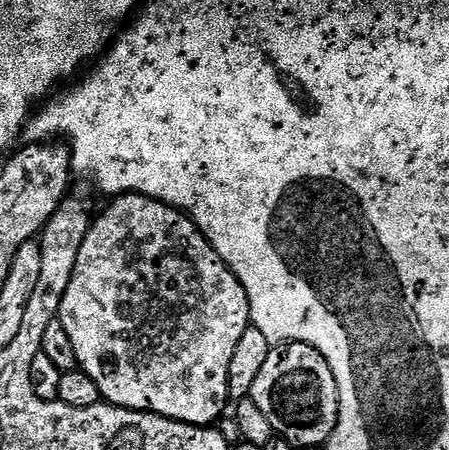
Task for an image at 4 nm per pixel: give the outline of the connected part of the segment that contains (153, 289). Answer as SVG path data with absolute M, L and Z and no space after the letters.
M123 194L114 200L117 201L115 201L114 204L111 205L110 208L98 218L98 220L96 217L96 219L92 221L89 235L85 237L85 246L81 250L78 270L74 273L73 280L67 286L63 301L63 312L64 315L65 313L69 315L69 318L67 317L67 324L71 329L74 349L77 352L77 359L80 360L80 367L90 374L97 374L99 373L98 371L100 368L109 367L109 376L111 379L113 379L114 390L117 391L118 397L116 396L116 399L120 401L120 403L126 408L134 408L136 412L157 412L160 414L160 416L169 416L172 418L172 420L181 420L185 424L199 424L202 426L216 425L218 423L216 420L224 414L225 407L227 407L229 404L229 384L231 388L233 359L237 353L237 347L239 346L239 342L243 338L245 331L251 327L251 320L249 320L249 296L247 293L245 293L244 286L237 281L236 274L233 273L223 261L221 261L221 256L216 252L215 249L213 249L212 242L209 241L199 229L197 229L197 224L192 220L192 218L194 219L192 215L186 214L180 208L173 207L172 204L165 203L164 200L158 200L154 197L144 196L142 194Z

